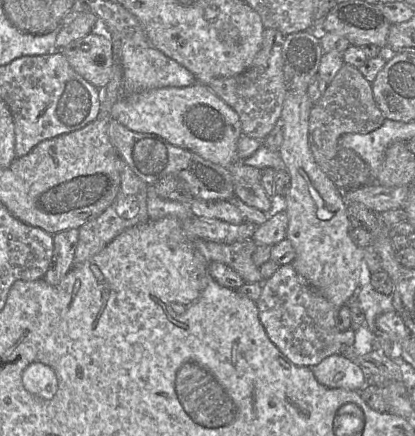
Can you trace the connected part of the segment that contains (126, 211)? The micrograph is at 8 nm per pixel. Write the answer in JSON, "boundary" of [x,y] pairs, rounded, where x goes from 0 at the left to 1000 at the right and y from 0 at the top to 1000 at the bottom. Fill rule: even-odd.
{"boundary":[[[294,369],[289,390],[289,429],[272,463],[231,500],[200,514],[190,528],[190,548],[176,610],[198,606],[248,573],[272,548],[308,523],[359,505],[354,486],[357,424]]]}

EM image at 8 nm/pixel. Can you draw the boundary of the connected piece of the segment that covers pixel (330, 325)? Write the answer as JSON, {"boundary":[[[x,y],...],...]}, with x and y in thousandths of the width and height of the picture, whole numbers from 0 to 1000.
{"boundary":[[[704,606],[675,608],[658,633],[631,649],[629,677],[614,695],[643,771],[716,839],[764,837],[790,817],[824,812],[853,787],[855,759],[822,759],[810,750],[814,709],[718,628]]]}

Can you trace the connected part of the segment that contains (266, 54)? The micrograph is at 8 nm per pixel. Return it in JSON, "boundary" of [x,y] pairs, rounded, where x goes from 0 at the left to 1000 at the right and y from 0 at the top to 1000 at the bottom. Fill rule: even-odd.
{"boundary":[[[639,64],[634,99],[607,147],[581,170],[511,183],[504,202],[578,268],[588,312],[636,323],[677,271],[694,204],[684,181],[680,108],[687,83],[655,64]]]}

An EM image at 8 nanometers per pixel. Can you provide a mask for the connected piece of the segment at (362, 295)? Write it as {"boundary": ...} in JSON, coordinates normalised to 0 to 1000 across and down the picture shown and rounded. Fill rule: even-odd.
{"boundary":[[[880,626],[875,649],[858,670],[865,704],[880,722],[882,745],[904,766],[906,729],[930,716],[949,713],[942,677],[908,670],[889,647],[892,626]]]}

